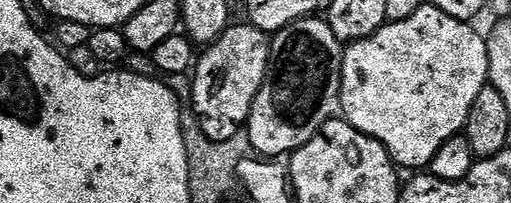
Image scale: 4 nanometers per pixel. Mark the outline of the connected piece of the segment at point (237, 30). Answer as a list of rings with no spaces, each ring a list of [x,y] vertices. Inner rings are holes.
[[[229,25],[224,34],[203,51],[205,54],[199,55],[191,75],[191,109],[200,118],[206,136],[215,143],[235,139],[236,133],[247,127],[254,100],[270,74],[274,50],[268,47],[269,35],[257,26],[243,25]]]

